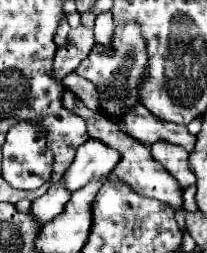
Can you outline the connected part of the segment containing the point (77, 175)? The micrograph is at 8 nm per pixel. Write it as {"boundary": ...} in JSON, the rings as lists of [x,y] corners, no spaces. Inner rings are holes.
{"boundary":[[[88,140],[78,148],[72,166],[64,174],[64,182],[68,190],[74,192],[86,182],[108,176],[118,162],[120,162],[118,150],[112,150],[100,140]]]}

